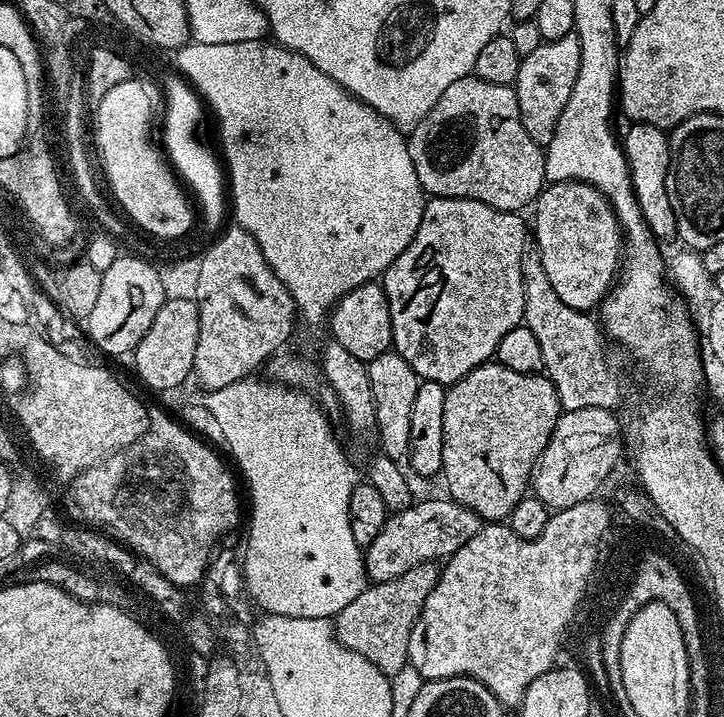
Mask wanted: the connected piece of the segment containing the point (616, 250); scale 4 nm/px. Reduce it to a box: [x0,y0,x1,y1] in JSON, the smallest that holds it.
[534,180,622,312]

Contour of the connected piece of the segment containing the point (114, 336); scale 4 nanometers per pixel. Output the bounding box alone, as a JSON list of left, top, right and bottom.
[86,254,165,356]

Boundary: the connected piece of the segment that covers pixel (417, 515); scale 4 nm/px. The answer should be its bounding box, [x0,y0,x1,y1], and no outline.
[364,499,482,581]

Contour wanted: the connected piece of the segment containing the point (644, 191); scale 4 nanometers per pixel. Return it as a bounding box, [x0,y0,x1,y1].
[622,124,676,238]

